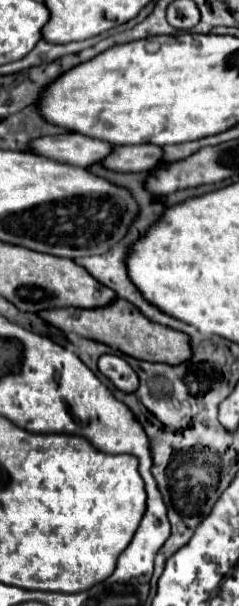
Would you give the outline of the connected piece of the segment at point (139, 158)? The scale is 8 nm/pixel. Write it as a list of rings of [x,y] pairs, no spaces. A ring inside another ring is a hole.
[[[118,145],[100,161],[100,165],[116,173],[138,173],[150,171],[160,159],[162,149],[156,145]]]

